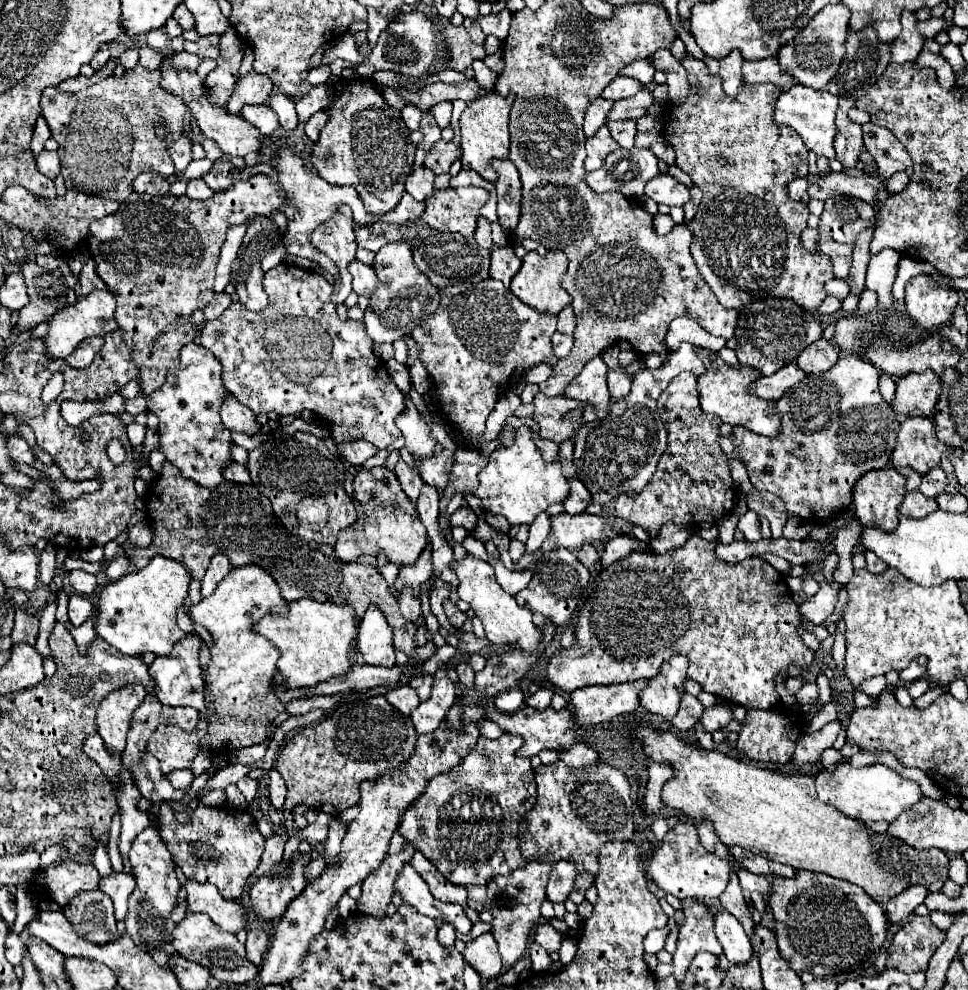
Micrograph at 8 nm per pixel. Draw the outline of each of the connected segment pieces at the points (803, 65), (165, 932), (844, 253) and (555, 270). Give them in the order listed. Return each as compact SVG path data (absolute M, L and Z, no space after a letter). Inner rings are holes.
M843 4L825 6L823 10L819 10L819 14L815 14L815 18L811 18L807 26L803 26L803 30L791 42L781 46L781 50L777 52L779 66L783 66L783 70L787 70L787 74L791 74L803 86L815 90L825 88L831 82L831 78L835 78L843 62L847 24L849 24L847 6Z
M153 822L141 834L137 834L137 838L131 844L129 860L131 860L131 868L135 872L137 888L133 890L133 894L129 898L129 914L125 918L127 934L133 938L133 942L141 950L153 954L157 964L167 966L169 954L175 954L175 948L171 946L171 940L169 940L169 934L173 932L175 922L169 918L169 914L175 908L175 900L177 900L177 892L179 892L181 884L177 880L171 854L159 836L159 824Z
M835 196L835 198L829 198L825 200L825 210L823 214L819 216L819 226L817 226L817 232L819 232L819 240L817 240L817 246L821 252L825 252L831 262L833 262L833 270L835 270L835 276L847 276L849 274L849 266L851 266L851 252L853 252L853 246L855 246L855 240L859 236L861 230L865 230L871 220L875 216L875 208L859 198L851 198L851 196Z
M549 250L547 256L539 256L537 252L527 252L523 258L521 270L511 280L511 292L527 306L535 308L537 312L557 316L565 306L571 304L571 296L561 288L561 278L567 270L567 258L561 250Z

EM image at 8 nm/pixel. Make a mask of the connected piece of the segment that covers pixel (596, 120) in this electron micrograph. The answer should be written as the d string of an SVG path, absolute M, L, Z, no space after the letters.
M597 98L595 102L589 104L589 108L585 110L585 136L595 134L605 124L611 106L613 102L607 102L605 98Z

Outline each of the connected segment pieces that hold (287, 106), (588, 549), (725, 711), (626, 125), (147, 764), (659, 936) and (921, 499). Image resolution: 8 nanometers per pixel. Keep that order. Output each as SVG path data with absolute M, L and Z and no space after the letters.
M273 94L271 96L271 102L269 102L271 110L279 116L279 122L281 122L281 128L291 132L297 128L297 114L295 114L295 100L285 96L285 94Z
M583 546L583 550L577 552L577 558L579 558L579 562L583 562L583 566L593 568L593 566L597 566L599 550L597 550L597 546Z
M715 704L711 708L705 708L701 714L701 724L705 726L707 732L715 732L723 726L727 726L733 720L733 714L729 710L729 706L725 704Z
M615 120L615 122L607 122L605 126L609 128L611 136L615 138L615 142L621 148L631 148L633 146L633 138L637 134L637 128L635 128L633 120Z
M149 752L143 754L141 762L137 766L133 766L131 772L133 772L133 780L139 788L139 792L143 794L143 798L147 798L151 802L161 802L161 800L177 802L185 796L183 790L175 790L171 786L171 782L161 774L157 758L151 756Z
M663 926L663 928L659 928L659 930L651 930L651 932L647 934L647 938L643 940L645 952L657 954L659 950L663 950L667 936L669 936L669 928L667 928L667 926Z
M907 492L905 500L901 504L901 514L911 516L911 518L923 518L929 512L935 512L939 506L933 498L923 496L921 492Z

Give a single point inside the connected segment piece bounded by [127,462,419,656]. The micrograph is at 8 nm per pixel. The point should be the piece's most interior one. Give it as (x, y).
(190, 525)

